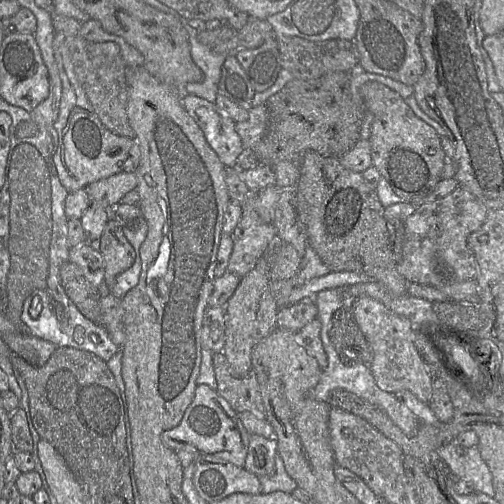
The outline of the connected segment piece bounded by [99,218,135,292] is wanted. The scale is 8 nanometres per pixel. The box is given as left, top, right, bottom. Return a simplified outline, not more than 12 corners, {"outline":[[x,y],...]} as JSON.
{"outline":[[107,221],[99,242],[103,288],[133,265],[135,251],[122,227]]}

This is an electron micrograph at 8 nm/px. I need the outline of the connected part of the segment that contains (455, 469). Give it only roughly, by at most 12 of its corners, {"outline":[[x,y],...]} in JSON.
{"outline":[[449,443],[436,454],[452,478],[494,497],[493,477],[477,446]]}

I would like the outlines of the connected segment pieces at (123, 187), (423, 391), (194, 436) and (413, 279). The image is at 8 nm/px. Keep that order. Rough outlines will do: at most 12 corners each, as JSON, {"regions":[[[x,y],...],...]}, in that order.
{"regions":[[[123,170],[87,185],[92,204],[110,209],[136,189],[135,171]],[[359,297],[351,315],[378,387],[428,403],[433,377],[410,320]],[[200,384],[180,424],[161,435],[243,467],[250,434],[216,390]],[[461,187],[404,221],[399,273],[475,280],[468,236],[487,207]]]}

